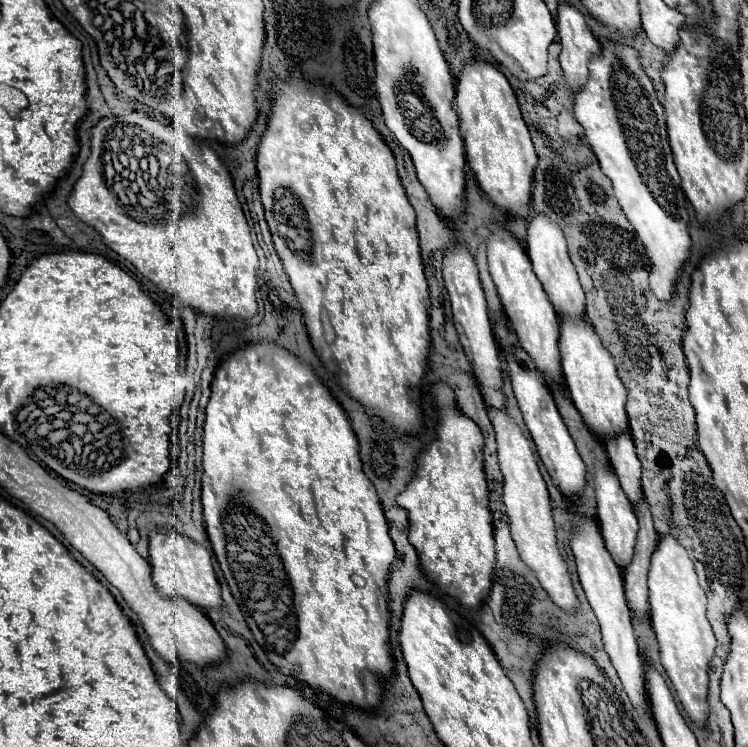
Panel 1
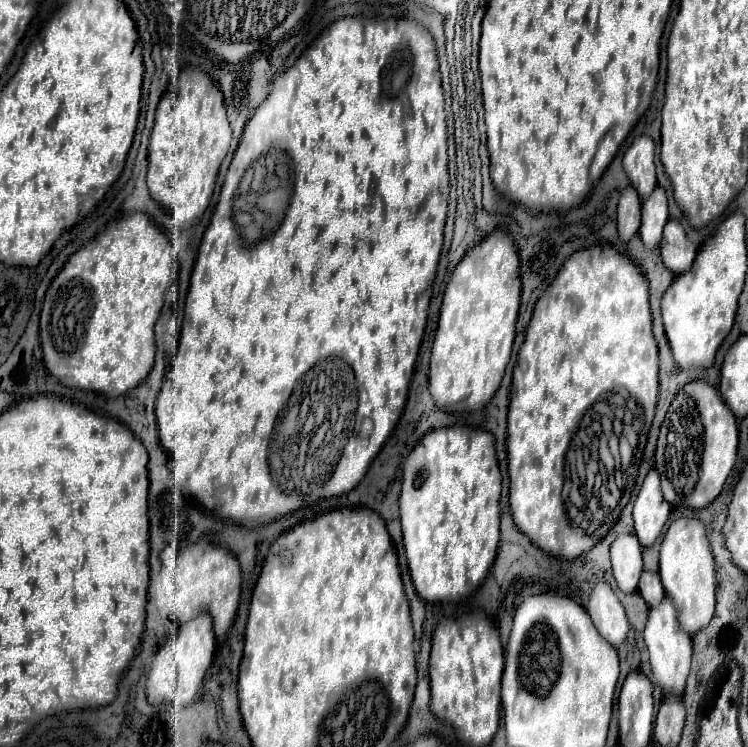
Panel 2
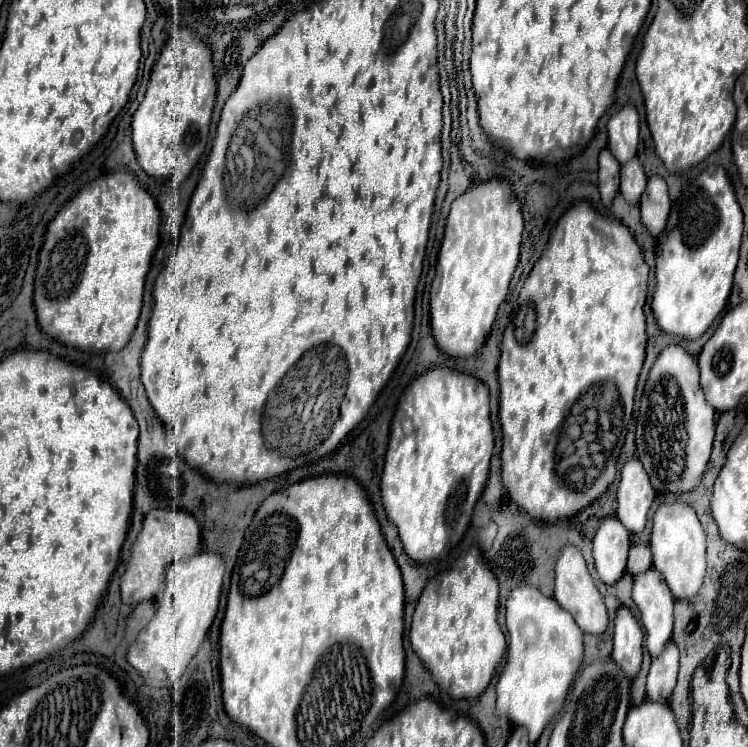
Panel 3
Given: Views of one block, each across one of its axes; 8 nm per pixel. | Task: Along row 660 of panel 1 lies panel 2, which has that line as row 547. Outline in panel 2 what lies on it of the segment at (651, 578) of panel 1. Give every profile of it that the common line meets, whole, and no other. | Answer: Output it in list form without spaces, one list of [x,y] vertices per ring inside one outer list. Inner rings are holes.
[[[678,518],[670,524],[660,548],[660,580],[668,598],[672,598],[676,606],[682,630],[694,636],[698,630],[710,624],[716,606],[716,576],[710,542],[700,520]]]

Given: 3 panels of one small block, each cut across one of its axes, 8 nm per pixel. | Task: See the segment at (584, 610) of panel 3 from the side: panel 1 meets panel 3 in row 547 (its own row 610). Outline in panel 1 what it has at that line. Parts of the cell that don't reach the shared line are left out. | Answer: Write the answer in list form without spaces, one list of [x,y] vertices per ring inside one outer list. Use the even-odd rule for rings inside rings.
[[[486,404],[486,410],[496,432],[498,460],[500,460],[500,470],[504,474],[504,504],[506,504],[506,514],[510,518],[510,532],[518,546],[518,552],[522,560],[528,564],[528,568],[536,572],[542,588],[548,592],[554,604],[558,604],[566,612],[574,612],[578,610],[580,602],[574,594],[568,566],[562,560],[556,546],[556,530],[554,530],[554,520],[552,520],[550,496],[542,480],[542,474],[538,470],[538,462],[530,446],[530,440],[524,436],[520,426],[514,422],[514,418],[506,410],[490,408],[490,404]]]

